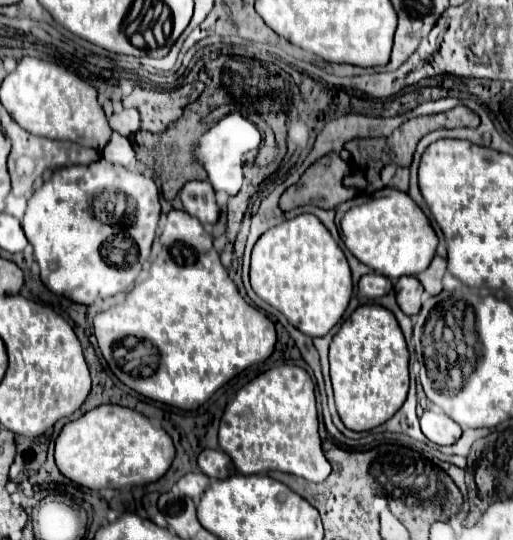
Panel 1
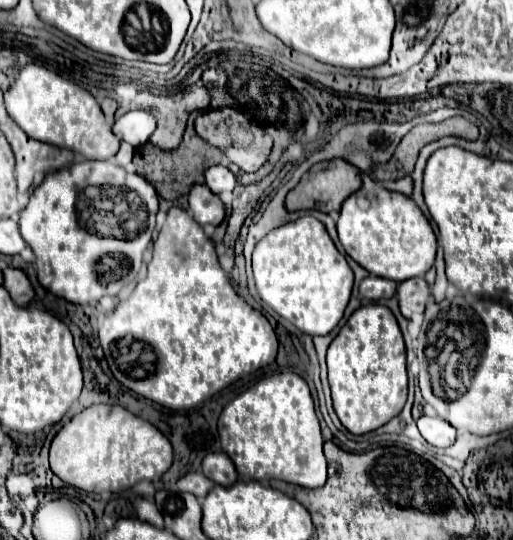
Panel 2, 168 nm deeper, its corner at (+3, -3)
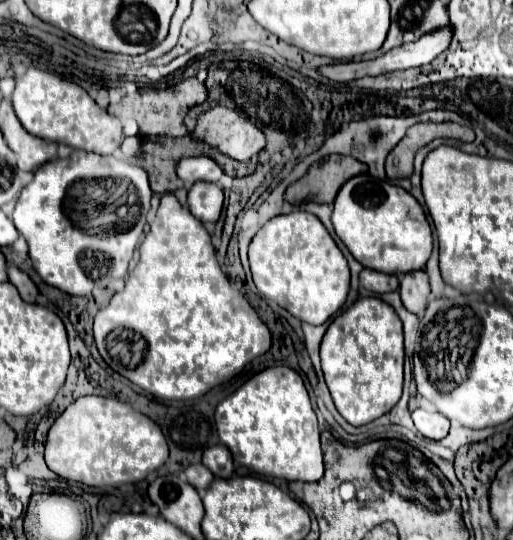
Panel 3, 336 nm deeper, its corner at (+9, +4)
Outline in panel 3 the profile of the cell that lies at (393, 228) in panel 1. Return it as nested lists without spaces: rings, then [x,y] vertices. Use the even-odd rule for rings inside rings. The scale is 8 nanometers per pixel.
[[[358,174],[340,188],[331,219],[338,238],[364,268],[404,274],[424,268],[432,254],[432,230],[416,198],[370,174]]]

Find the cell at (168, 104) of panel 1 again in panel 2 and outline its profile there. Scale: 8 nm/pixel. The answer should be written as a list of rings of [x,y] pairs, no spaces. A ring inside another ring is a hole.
[[[190,85],[186,91],[176,95],[140,93],[138,107],[150,111],[158,121],[156,131],[150,135],[150,143],[160,149],[176,149],[182,141],[188,115],[194,109],[206,109],[208,103],[208,95],[200,91],[196,93],[196,85]]]

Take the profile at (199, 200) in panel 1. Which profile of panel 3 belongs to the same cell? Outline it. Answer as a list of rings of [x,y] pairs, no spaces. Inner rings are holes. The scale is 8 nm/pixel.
[[[196,182],[188,192],[188,206],[192,216],[200,222],[216,222],[220,218],[224,194],[216,184]]]

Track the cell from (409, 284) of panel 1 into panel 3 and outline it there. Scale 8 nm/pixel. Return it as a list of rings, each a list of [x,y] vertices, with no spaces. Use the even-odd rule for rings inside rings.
[[[424,270],[406,272],[400,276],[400,298],[406,310],[418,314],[426,308],[426,298],[430,294],[428,274]]]

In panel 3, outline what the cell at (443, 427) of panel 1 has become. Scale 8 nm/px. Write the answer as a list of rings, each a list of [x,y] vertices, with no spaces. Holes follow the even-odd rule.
[[[418,408],[412,412],[412,420],[418,432],[430,440],[442,440],[450,430],[450,420],[438,412],[426,412]]]

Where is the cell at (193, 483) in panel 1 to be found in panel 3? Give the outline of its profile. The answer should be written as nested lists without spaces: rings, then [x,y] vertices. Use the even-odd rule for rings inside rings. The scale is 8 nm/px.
[[[202,464],[188,466],[188,468],[184,470],[184,474],[186,474],[186,480],[188,480],[196,490],[198,490],[198,494],[200,494],[200,496],[204,496],[204,492],[206,492],[208,484],[214,480],[212,472],[208,472],[208,468],[204,468]]]

